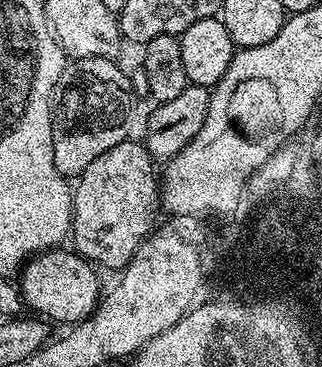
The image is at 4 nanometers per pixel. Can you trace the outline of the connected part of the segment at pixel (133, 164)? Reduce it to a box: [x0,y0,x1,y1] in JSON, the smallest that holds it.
[71,141,158,273]

